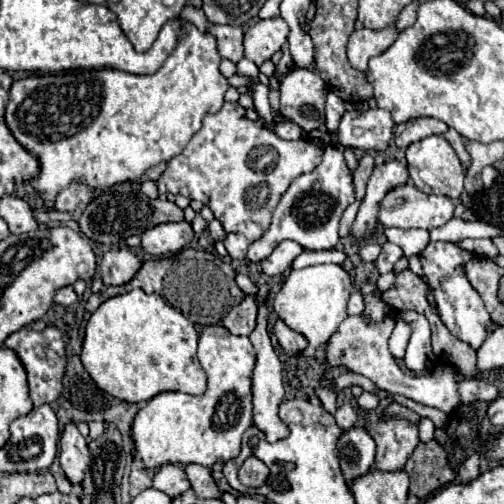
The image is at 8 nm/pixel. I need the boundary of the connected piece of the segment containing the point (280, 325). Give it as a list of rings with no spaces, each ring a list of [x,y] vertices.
[[[282,320],[274,324],[274,336],[278,338],[280,346],[290,354],[300,354],[308,346],[308,340],[300,332],[294,332],[292,328],[288,328]]]

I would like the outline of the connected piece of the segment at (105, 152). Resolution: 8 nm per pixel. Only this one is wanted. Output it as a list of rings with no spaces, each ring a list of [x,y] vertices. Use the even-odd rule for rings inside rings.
[[[184,22],[182,24],[182,30],[186,32],[180,40],[178,40],[178,46],[172,50],[172,54],[166,58],[166,62],[162,64],[162,68],[156,72],[156,74],[150,74],[150,76],[136,76],[136,74],[128,74],[128,72],[120,72],[120,70],[110,70],[110,68],[102,68],[102,70],[74,70],[74,72],[64,72],[64,74],[50,74],[50,76],[28,76],[28,78],[22,78],[22,80],[16,80],[10,88],[10,102],[6,106],[6,124],[8,128],[12,130],[14,138],[26,148],[30,150],[34,156],[38,156],[40,160],[40,174],[36,180],[32,180],[32,186],[36,190],[42,192],[42,196],[46,198],[46,206],[50,208],[52,206],[52,200],[56,198],[56,194],[66,188],[72,180],[80,180],[80,182],[86,182],[88,186],[92,186],[94,190],[108,190],[108,188],[114,188],[122,182],[128,182],[128,180],[134,180],[138,176],[142,176],[150,166],[158,164],[158,162],[166,162],[170,160],[172,156],[180,154],[188,140],[192,140],[192,136],[202,128],[202,118],[206,112],[218,112],[224,104],[224,94],[226,90],[230,88],[228,80],[222,76],[220,72],[220,54],[218,54],[218,48],[216,48],[216,38],[208,32],[200,32],[192,22]]]

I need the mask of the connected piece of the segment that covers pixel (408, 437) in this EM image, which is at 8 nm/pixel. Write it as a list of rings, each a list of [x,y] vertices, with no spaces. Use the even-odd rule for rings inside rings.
[[[384,416],[378,420],[374,430],[376,440],[376,462],[380,470],[400,470],[404,468],[408,456],[418,444],[418,424],[412,420],[400,420],[398,416]]]

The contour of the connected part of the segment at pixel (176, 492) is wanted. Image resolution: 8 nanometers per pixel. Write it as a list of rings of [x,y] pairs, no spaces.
[[[164,464],[164,466],[160,466],[158,474],[154,476],[152,486],[156,490],[166,492],[170,498],[176,498],[190,488],[190,482],[188,482],[186,472],[182,468],[178,468],[176,464]]]

